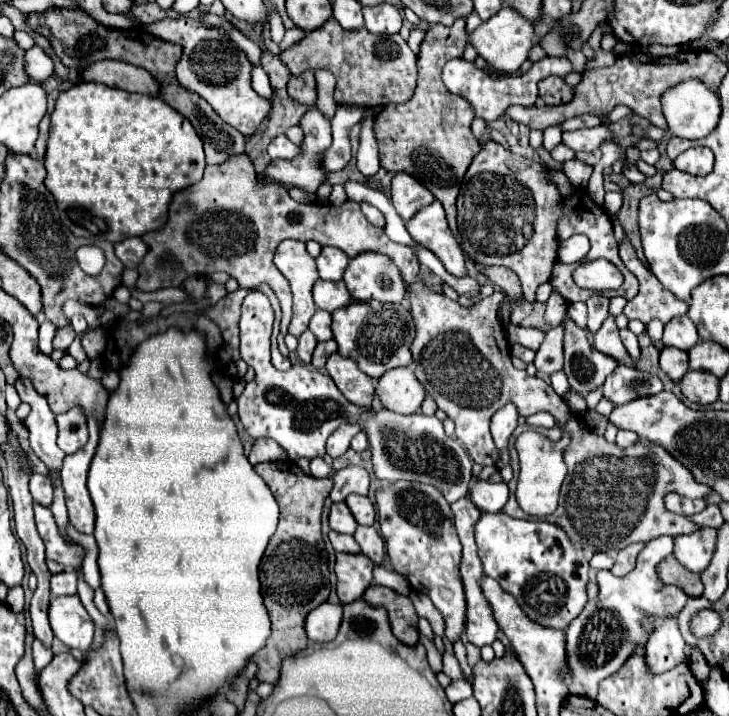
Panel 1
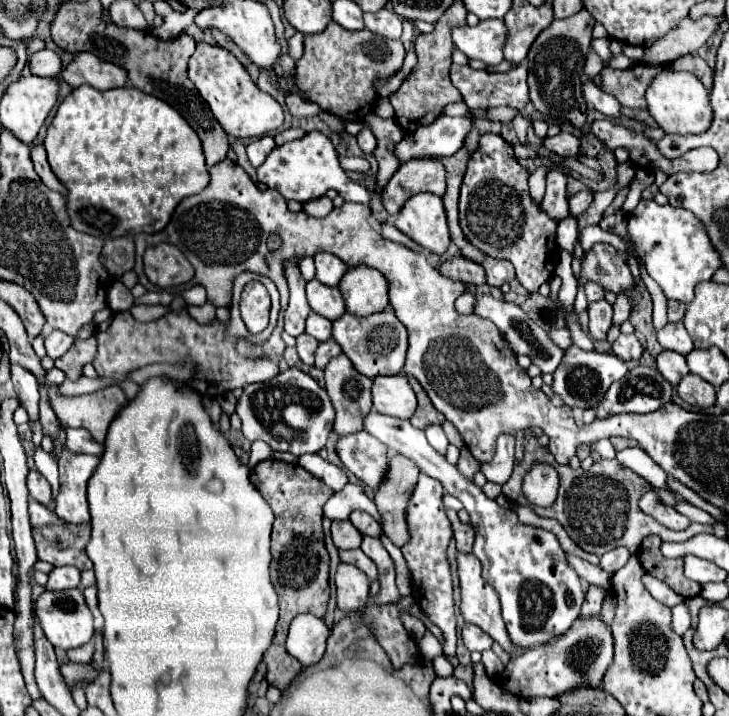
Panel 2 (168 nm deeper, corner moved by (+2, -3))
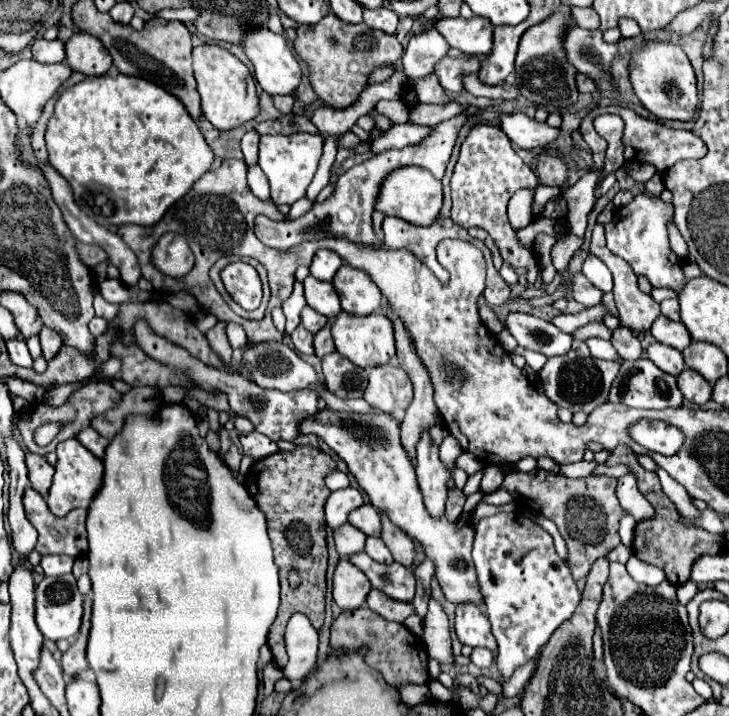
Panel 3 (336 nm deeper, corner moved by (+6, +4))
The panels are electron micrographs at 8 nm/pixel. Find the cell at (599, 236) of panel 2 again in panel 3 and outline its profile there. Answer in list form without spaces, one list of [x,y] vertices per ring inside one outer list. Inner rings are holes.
[[[638,194],[631,204],[621,206],[617,210],[615,224],[613,220],[605,224],[605,236],[607,248],[619,258],[623,258],[637,276],[645,276],[653,288],[673,288],[675,292],[681,292],[681,288],[685,286],[683,266],[681,260],[671,252],[667,238],[667,224],[674,220],[673,212],[672,204]]]

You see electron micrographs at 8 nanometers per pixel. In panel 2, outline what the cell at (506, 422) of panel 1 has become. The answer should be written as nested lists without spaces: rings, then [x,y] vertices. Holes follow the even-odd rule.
[[[499,435],[495,457],[489,465],[481,467],[481,473],[487,477],[487,481],[503,485],[513,473],[513,465],[515,465],[515,435]]]

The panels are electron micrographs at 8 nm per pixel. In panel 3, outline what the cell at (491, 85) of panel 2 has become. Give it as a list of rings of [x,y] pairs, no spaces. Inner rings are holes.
[[[441,58],[437,64],[435,64],[435,70],[433,74],[437,74],[441,86],[449,92],[461,92],[463,90],[463,82],[461,82],[461,72],[477,72],[479,70],[479,60],[471,58],[471,60],[463,60],[463,58]]]

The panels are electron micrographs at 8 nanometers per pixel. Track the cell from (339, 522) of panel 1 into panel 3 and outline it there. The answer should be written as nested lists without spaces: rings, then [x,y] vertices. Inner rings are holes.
[[[343,524],[341,528],[335,530],[335,544],[341,558],[353,556],[353,552],[361,552],[365,548],[365,540],[367,536],[361,530],[353,528],[351,524]]]

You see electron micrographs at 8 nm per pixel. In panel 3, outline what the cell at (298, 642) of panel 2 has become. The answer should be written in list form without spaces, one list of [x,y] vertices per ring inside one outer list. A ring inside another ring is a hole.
[[[305,614],[291,616],[285,632],[285,642],[289,662],[283,668],[283,676],[289,678],[291,682],[301,682],[309,676],[309,672],[315,666],[317,644],[319,644],[317,632]]]

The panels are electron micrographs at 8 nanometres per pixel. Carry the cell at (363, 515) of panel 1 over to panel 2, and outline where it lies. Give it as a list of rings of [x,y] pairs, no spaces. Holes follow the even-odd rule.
[[[353,511],[353,515],[349,515],[349,521],[363,533],[363,535],[371,535],[371,537],[379,537],[381,527],[379,523],[365,511]]]

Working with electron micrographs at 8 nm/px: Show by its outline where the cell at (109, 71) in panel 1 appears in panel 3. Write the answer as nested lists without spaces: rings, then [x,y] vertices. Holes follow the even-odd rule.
[[[85,32],[73,34],[71,40],[65,44],[65,52],[65,60],[71,66],[71,70],[83,72],[87,76],[101,76],[111,66],[111,56],[107,48],[101,44],[101,40]]]

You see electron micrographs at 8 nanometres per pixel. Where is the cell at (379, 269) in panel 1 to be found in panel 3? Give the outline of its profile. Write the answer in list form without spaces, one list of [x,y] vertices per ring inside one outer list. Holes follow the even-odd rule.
[[[343,264],[333,278],[333,286],[339,294],[341,308],[349,314],[367,316],[381,310],[381,292],[373,284],[373,280],[363,272],[349,264]]]

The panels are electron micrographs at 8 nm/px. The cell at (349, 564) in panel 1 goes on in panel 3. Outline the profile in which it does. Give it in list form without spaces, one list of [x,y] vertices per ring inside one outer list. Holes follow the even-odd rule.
[[[341,558],[333,578],[333,600],[339,604],[339,608],[357,610],[365,604],[369,592],[371,584],[367,576],[355,564],[351,564],[349,558]]]

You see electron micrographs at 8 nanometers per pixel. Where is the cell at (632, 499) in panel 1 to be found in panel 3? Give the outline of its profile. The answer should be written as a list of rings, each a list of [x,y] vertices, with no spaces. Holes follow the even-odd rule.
[[[539,468],[533,472],[509,472],[503,482],[503,488],[511,490],[513,498],[517,494],[525,502],[533,502],[539,514],[557,524],[559,534],[567,544],[567,564],[575,580],[585,578],[591,564],[597,558],[607,556],[619,544],[619,518],[625,514],[625,510],[619,506],[615,486],[617,480],[609,476],[565,478]]]

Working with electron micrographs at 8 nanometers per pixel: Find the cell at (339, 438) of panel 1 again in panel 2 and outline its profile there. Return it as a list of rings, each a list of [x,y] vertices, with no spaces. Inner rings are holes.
[[[339,355],[337,359],[331,359],[325,367],[325,389],[331,397],[331,403],[335,407],[335,425],[333,431],[339,437],[357,433],[363,429],[363,419],[365,415],[369,415],[371,411],[371,379],[361,375],[353,363],[349,363],[349,359],[345,355]]]

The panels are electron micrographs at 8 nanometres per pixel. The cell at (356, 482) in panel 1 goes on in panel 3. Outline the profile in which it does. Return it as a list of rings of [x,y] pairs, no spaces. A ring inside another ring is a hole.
[[[343,488],[343,490],[333,492],[325,504],[325,516],[327,516],[329,528],[335,530],[341,524],[345,524],[349,512],[361,504],[363,504],[363,496],[355,488]]]

